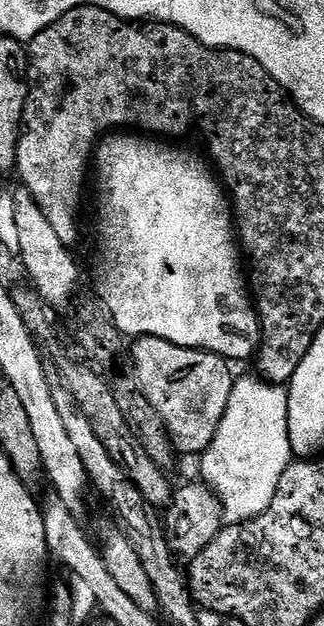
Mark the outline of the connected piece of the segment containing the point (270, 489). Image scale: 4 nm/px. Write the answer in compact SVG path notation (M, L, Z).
M260 377L238 378L231 389L227 409L211 445L200 456L200 478L209 484L221 502L221 513L226 524L242 523L261 515L271 505L279 489L279 477L289 467L294 458L287 429L289 416L289 393L284 386L266 383Z

